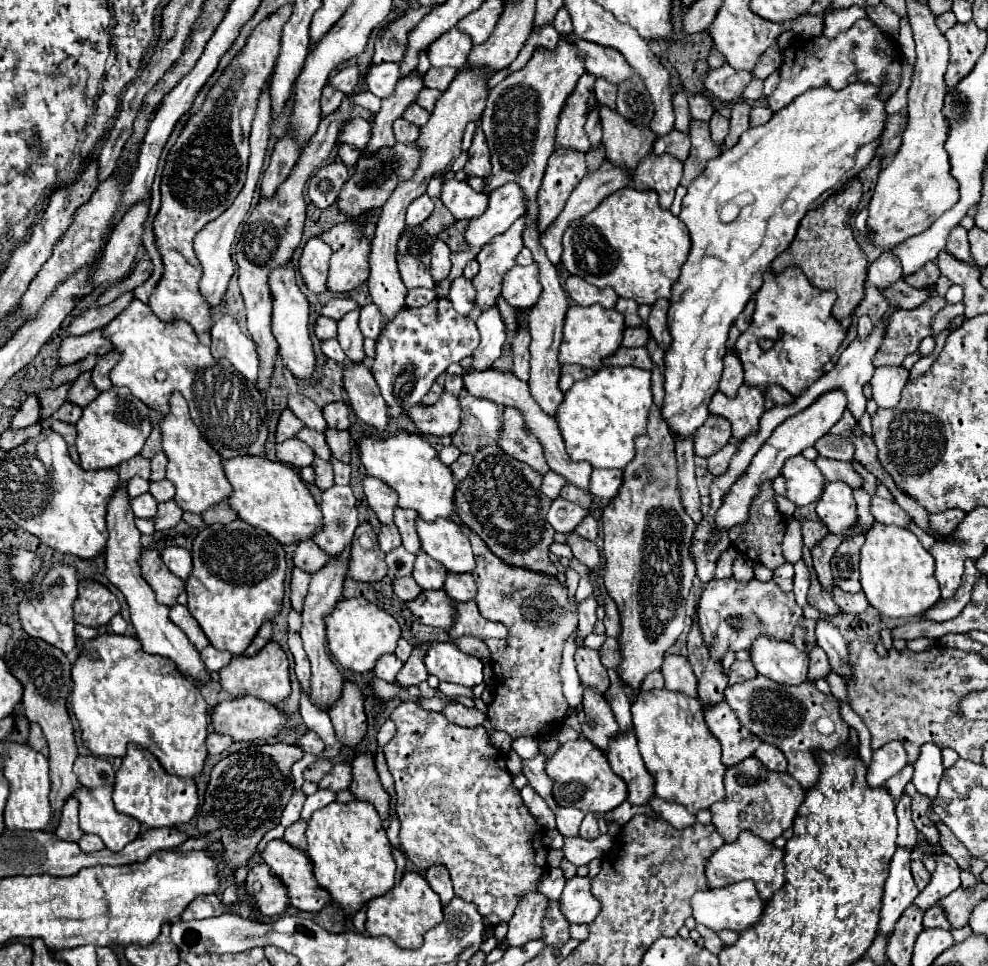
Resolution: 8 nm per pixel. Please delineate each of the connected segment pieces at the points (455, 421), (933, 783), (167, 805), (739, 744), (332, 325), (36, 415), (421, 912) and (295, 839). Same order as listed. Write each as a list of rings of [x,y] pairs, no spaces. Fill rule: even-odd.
[[[446,389],[434,405],[430,407],[416,405],[414,409],[408,411],[408,415],[424,435],[436,435],[436,437],[452,435],[458,431],[458,425],[460,425],[458,399],[450,395]]]
[[[934,743],[922,745],[920,757],[914,763],[914,777],[912,777],[916,791],[934,799],[938,793],[938,783],[942,773],[944,773],[944,765],[942,765],[940,749]]]
[[[134,743],[128,745],[122,767],[116,771],[112,801],[118,811],[138,819],[140,823],[146,823],[148,827],[176,827],[188,823],[198,809],[196,783],[184,777],[168,775],[148,749],[142,749]]]
[[[726,701],[704,709],[704,715],[710,733],[722,745],[722,763],[726,767],[744,761],[758,749],[760,739],[738,723],[736,715],[730,711]]]
[[[318,317],[314,323],[314,333],[318,339],[334,339],[336,337],[336,321],[330,317]]]
[[[30,395],[22,403],[18,413],[14,415],[14,419],[10,423],[10,429],[26,429],[26,427],[34,425],[38,419],[40,419],[40,405],[38,405],[38,399],[34,395]]]
[[[408,871],[392,891],[368,901],[366,915],[366,931],[372,937],[386,935],[402,949],[418,949],[424,943],[424,933],[442,921],[442,903],[420,873]]]
[[[296,821],[294,825],[290,825],[284,833],[284,841],[290,843],[292,847],[300,849],[300,851],[306,851],[306,821]]]

